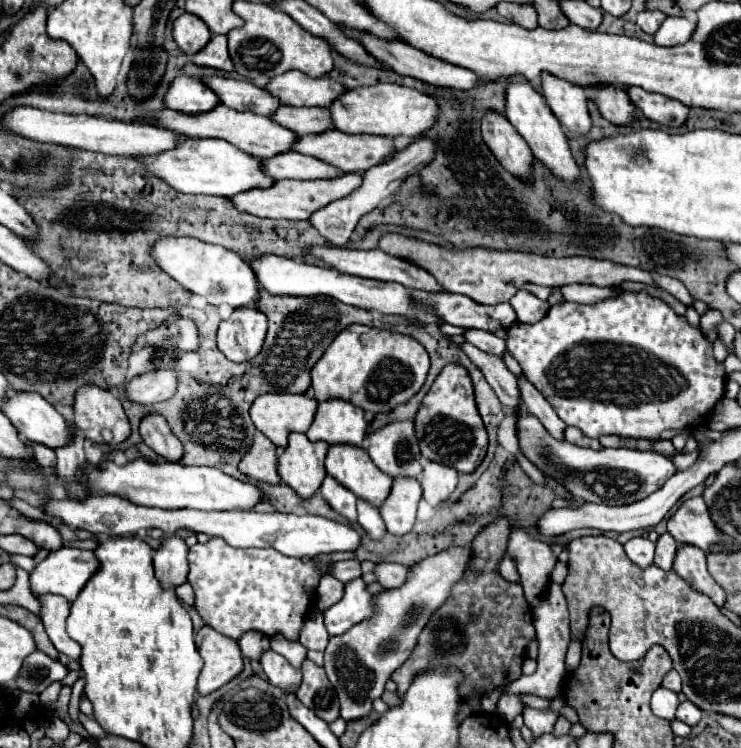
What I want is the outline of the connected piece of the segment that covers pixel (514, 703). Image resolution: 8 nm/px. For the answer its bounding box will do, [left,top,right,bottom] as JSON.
[498,694,524,724]

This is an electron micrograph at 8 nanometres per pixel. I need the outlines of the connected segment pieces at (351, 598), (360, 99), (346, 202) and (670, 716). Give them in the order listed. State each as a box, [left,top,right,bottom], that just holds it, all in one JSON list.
[[322,578,372,636],[326,84,434,136],[308,138,434,246],[654,688,678,720]]

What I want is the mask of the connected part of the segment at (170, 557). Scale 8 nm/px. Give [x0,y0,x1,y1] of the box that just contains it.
[154,532,188,588]

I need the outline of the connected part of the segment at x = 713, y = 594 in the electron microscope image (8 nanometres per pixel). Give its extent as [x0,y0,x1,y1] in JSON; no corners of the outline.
[674,544,724,606]

